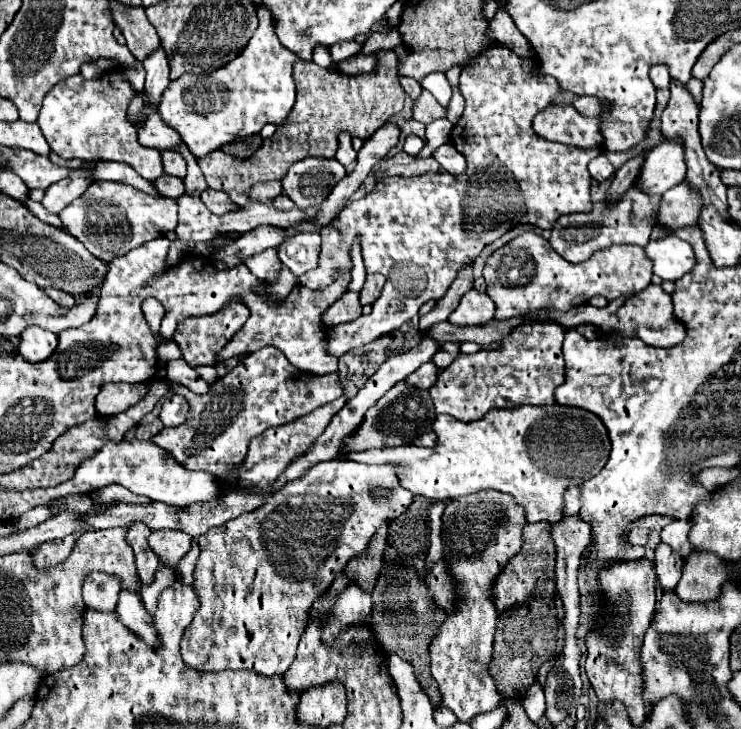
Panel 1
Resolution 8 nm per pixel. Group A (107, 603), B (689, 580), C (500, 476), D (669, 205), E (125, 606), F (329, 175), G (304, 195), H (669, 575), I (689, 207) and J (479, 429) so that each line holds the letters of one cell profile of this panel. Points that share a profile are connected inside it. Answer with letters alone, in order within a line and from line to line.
A
B
C J
D I
E
F G
H

